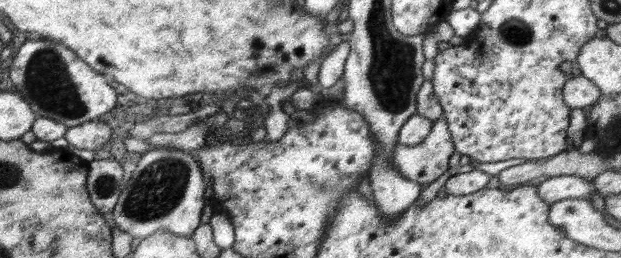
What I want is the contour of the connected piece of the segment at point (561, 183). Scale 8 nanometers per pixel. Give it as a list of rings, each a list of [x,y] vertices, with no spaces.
[[[555,176],[537,186],[537,193],[543,201],[551,206],[563,199],[583,198],[590,200],[591,194],[596,191],[594,179],[577,176]]]

